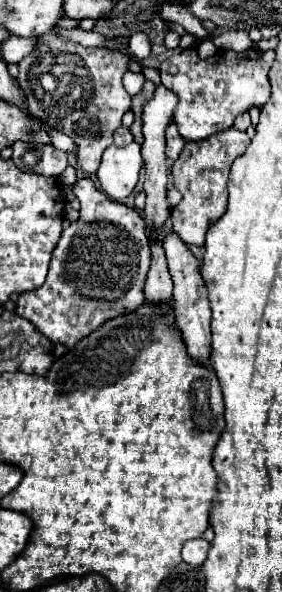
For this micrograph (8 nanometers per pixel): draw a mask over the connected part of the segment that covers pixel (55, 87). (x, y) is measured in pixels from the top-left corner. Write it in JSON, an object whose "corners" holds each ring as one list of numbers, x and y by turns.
{"corners":[[53,31,39,39,37,51,19,63,17,77,29,95,29,111,33,111,33,117,65,131,79,147,77,161,83,173,95,175,103,151,113,145,113,133,131,107,131,97,121,83,131,59,119,51,67,43,57,39]]}

